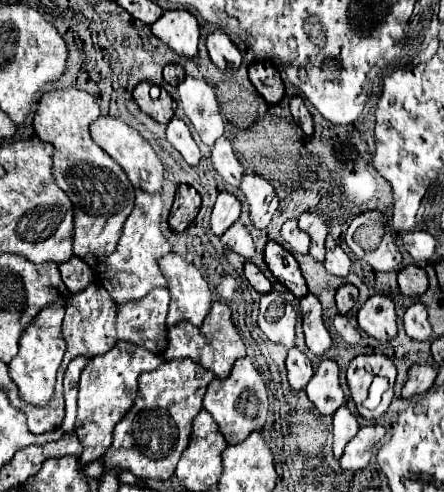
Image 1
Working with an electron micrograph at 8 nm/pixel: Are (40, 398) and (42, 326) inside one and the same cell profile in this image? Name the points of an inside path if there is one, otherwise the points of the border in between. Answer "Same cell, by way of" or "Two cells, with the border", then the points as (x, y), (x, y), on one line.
Same cell, by way of (49, 384)

